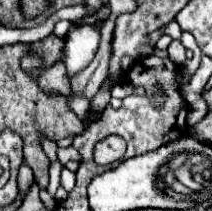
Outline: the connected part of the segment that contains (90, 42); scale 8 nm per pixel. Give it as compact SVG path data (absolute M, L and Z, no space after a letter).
M97 23L93 25L73 25L65 37L65 57L63 63L67 67L67 75L73 77L81 69L85 69L91 59L95 57L95 51L99 47L99 29Z

